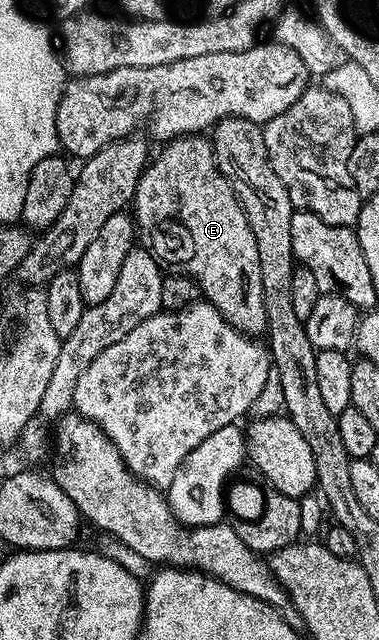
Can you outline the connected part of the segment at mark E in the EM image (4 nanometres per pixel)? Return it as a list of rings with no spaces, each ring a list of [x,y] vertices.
[[[202,135],[176,137],[165,142],[158,154],[142,172],[132,202],[132,216],[136,233],[163,266],[190,277],[202,289],[202,297],[209,301],[227,323],[247,337],[261,338],[266,331],[264,287],[260,284],[260,250],[256,248],[256,235],[248,227],[242,205],[214,162],[214,146]]]

